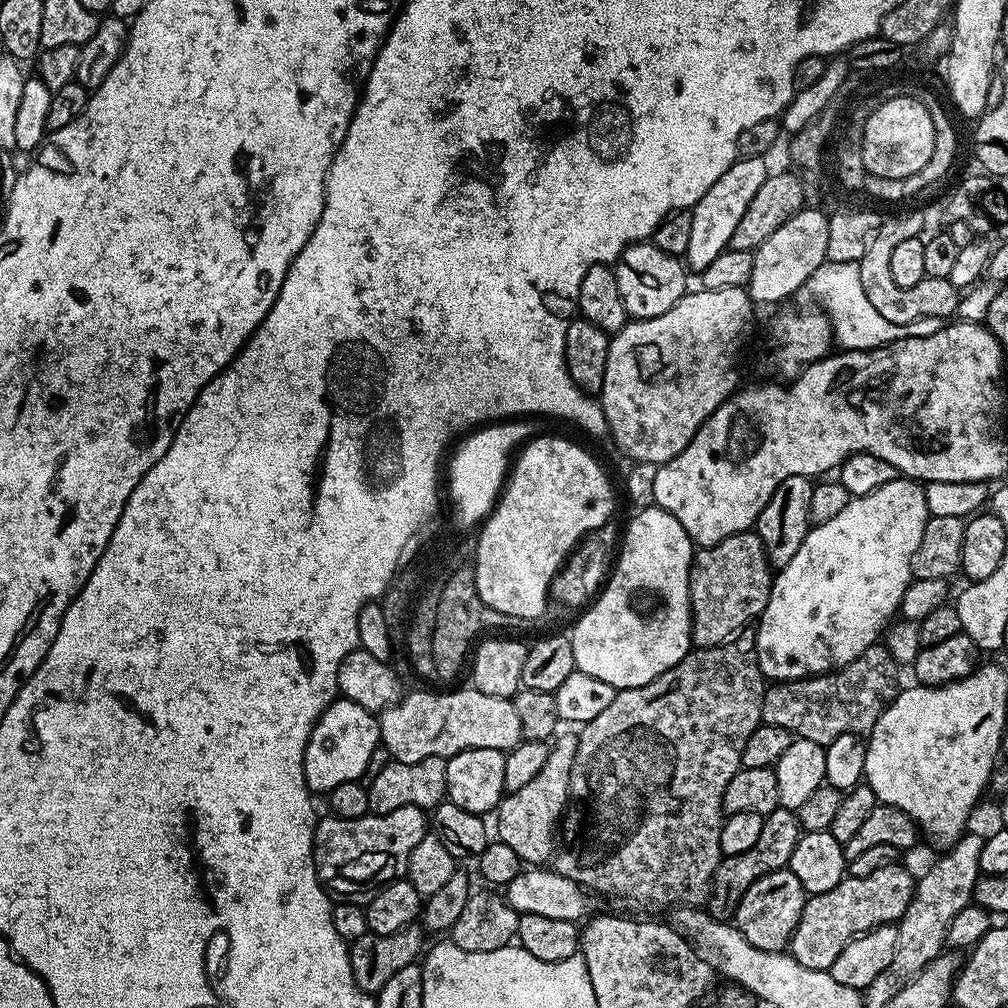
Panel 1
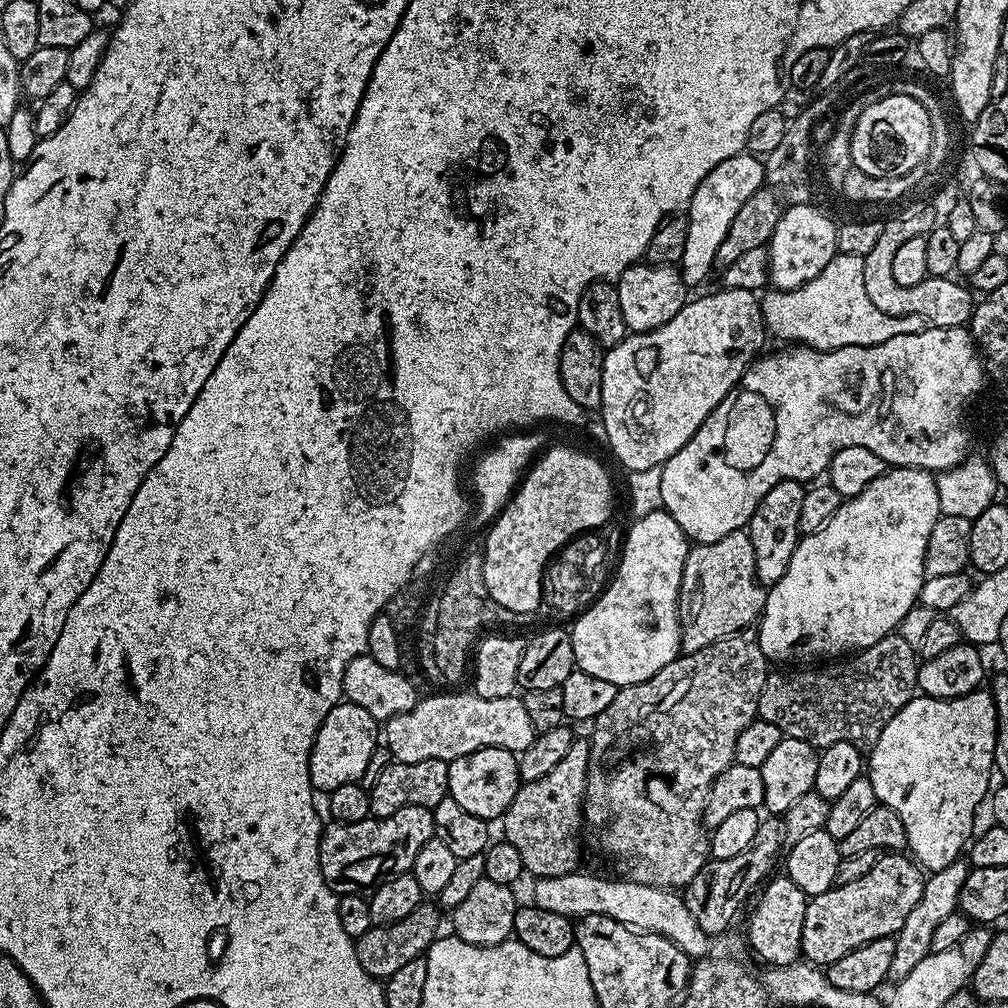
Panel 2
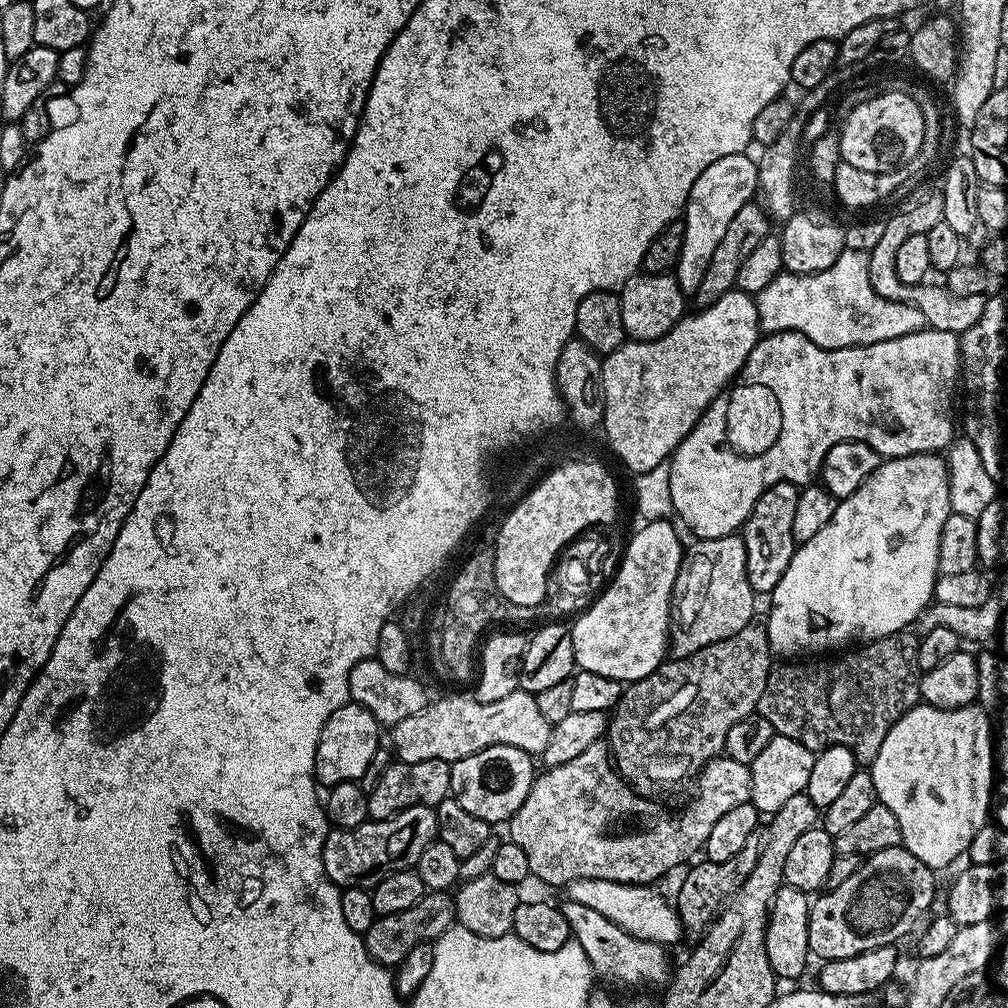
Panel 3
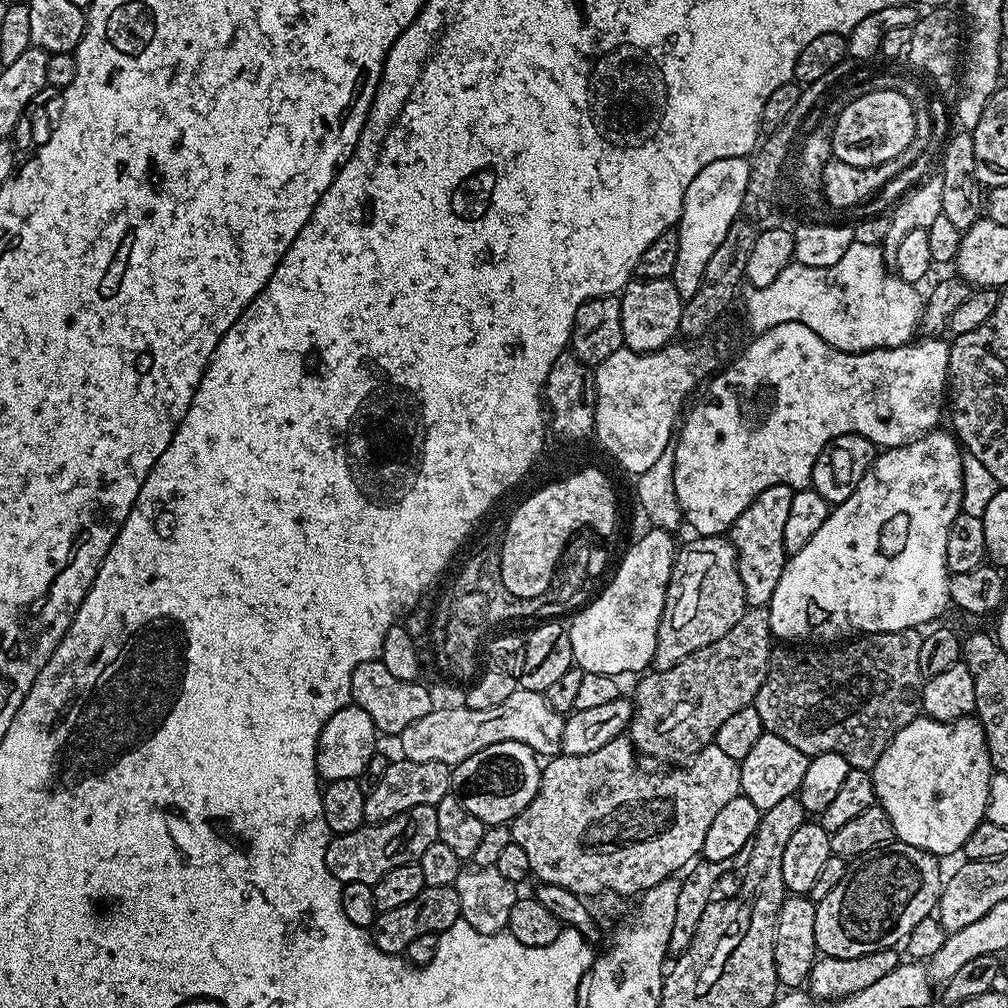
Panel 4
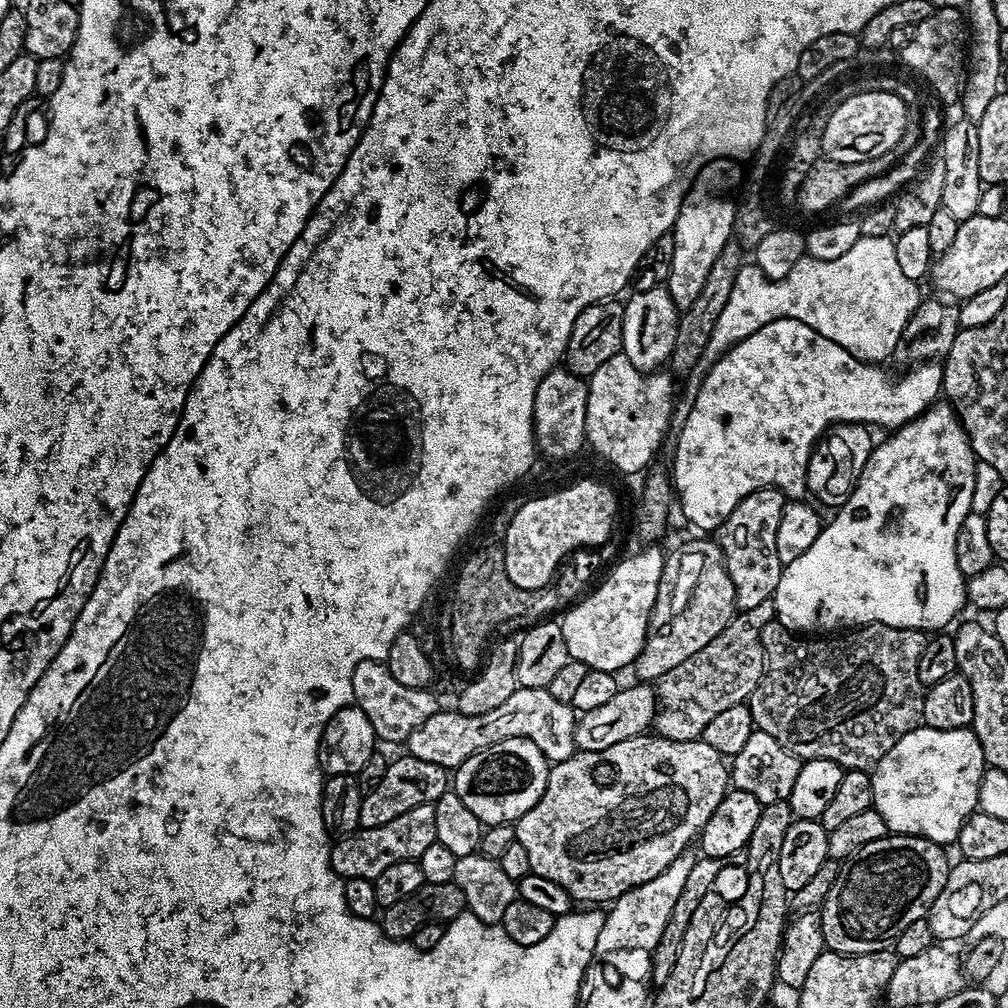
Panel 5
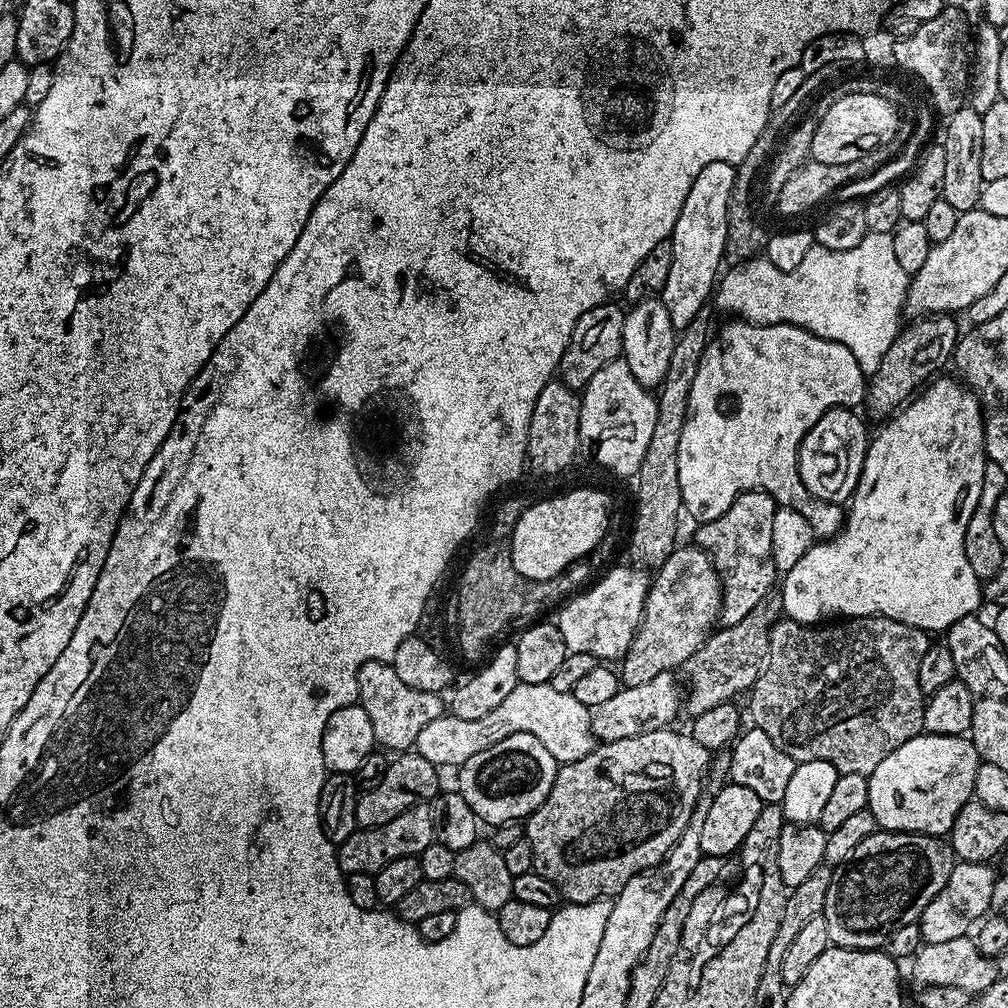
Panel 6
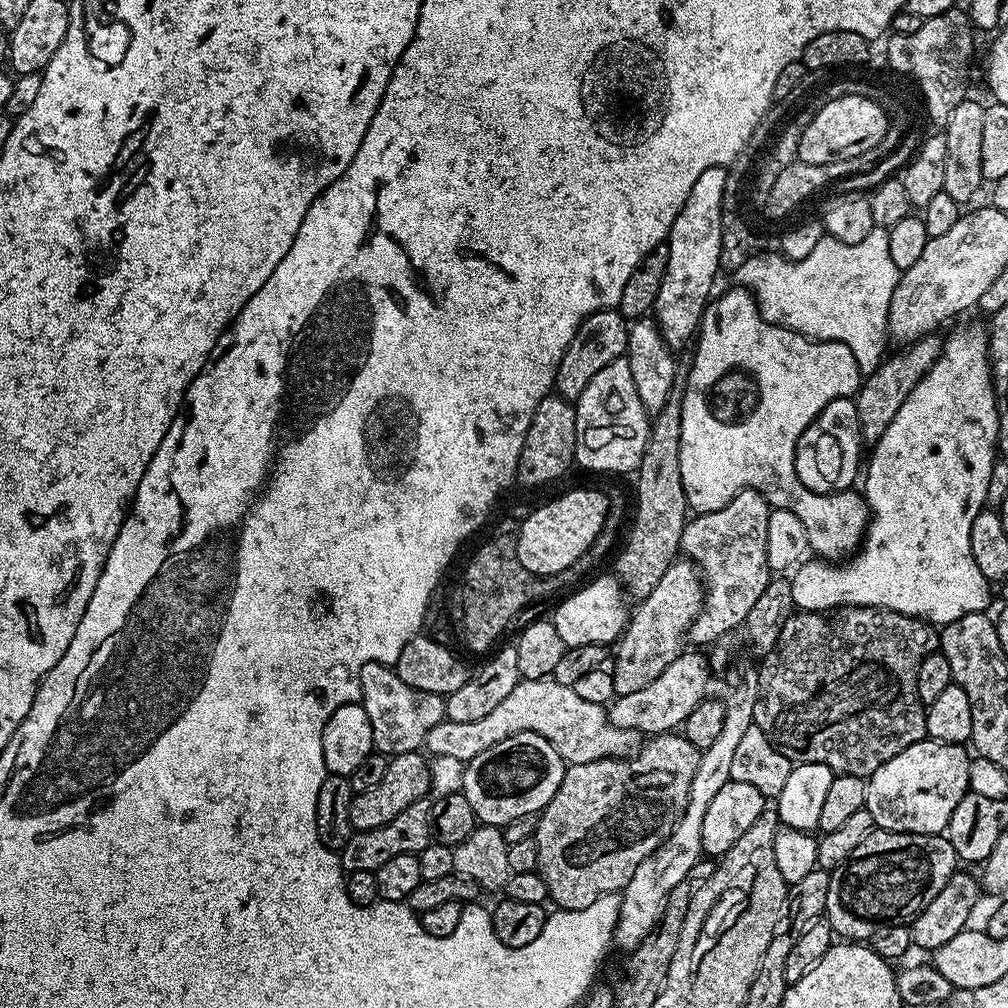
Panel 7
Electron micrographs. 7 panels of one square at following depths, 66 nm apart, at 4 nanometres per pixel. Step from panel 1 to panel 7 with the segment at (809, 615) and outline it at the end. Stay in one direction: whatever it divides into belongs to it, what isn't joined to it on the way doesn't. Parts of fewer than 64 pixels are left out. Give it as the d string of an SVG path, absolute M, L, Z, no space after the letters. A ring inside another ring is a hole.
M968 324L965 328L956 328L944 340L944 348L940 351L940 357L934 362L934 366L930 366L930 370L925 372L924 376L918 382L918 386L914 386L914 390L910 390L910 398L906 398L906 402L902 402L902 406L898 406L898 414L894 414L894 422L890 422L890 426L886 426L886 434L882 434L882 438L877 440L871 449L872 457L867 457L866 472L868 468L868 477L864 480L863 499L867 500L870 509L870 519L866 525L866 531L862 537L862 547L845 562L825 562L819 558L809 559L807 562L801 563L799 567L791 573L792 581L792 602L799 611L802 612L822 612L831 613L833 610L841 608L887 608L889 612L901 612L903 616L914 616L917 620L927 620L933 626L943 626L954 622L958 618L962 618L971 612L984 612L988 604L988 588L990 581L982 574L982 570L978 570L978 562L974 562L974 554L970 550L970 526L974 526L974 518L978 518L978 514L985 511L988 487L990 486L991 470L998 461L997 444L1000 439L1000 412L996 408L996 389L992 387L992 365L988 358L988 333L985 325Z

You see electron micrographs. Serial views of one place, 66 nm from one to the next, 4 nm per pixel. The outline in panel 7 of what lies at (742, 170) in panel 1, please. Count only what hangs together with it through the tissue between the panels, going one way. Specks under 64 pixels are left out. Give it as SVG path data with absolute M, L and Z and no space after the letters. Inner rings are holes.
M723 167L702 170L698 174L698 182L694 182L690 198L686 198L686 206L682 206L678 218L674 218L674 226L668 234L666 243L670 250L670 262L666 266L666 278L662 278L662 290L658 290L654 319L662 338L673 350L679 350L688 339L689 343L697 335L700 320L713 295L712 283L721 271L722 206L727 172L727 167Z

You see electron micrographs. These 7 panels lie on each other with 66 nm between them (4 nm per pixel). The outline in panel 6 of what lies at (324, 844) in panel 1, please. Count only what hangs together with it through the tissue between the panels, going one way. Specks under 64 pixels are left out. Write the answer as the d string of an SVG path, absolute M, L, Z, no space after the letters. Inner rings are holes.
M425 802L415 804L410 810L398 814L398 818L390 818L386 826L374 826L373 828L360 828L346 842L338 845L340 869L345 872L370 872L375 874L386 866L386 862L394 862L394 858L406 858L407 856L419 856L426 846L435 841L434 818L432 817L432 805Z

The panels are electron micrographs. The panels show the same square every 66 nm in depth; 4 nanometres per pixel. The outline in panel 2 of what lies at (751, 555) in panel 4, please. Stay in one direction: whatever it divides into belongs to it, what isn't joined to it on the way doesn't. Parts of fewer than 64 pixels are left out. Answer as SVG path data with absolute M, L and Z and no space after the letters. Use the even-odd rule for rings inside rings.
M783 480L772 485L766 498L758 502L754 514L749 518L746 531L750 542L754 546L754 566L760 583L771 586L786 574L786 566L790 566L790 558L794 554L796 545L802 539L798 526L798 514L802 514L802 498L805 485L799 480Z

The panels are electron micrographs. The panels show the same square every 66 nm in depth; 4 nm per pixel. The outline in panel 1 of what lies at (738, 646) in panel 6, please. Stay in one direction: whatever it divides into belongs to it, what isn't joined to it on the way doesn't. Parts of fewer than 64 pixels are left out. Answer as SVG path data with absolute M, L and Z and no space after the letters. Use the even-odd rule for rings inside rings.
M727 643L713 648L696 648L678 662L666 674L654 678L646 686L637 688L621 688L617 691L614 702L598 714L589 724L583 725L576 736L576 753L574 766L570 770L570 790L568 791L568 806L558 825L558 843L550 861L551 867L558 874L570 878L589 893L601 892L604 896L613 896L616 900L624 900L628 908L668 908L675 910L681 906L700 906L710 895L712 877L716 868L722 863L720 850L720 831L726 819L724 811L724 791L730 786L730 778L739 772L742 765L742 750L746 747L746 738L754 734L760 725L760 711L764 701L766 681L756 665L755 659L736 648L728 648Z

